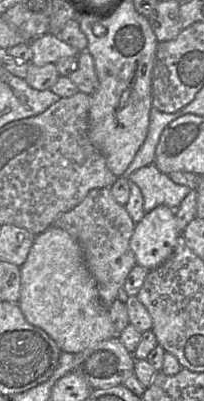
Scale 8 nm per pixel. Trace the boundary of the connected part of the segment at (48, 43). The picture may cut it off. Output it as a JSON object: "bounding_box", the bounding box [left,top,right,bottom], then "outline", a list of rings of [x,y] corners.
{"bounding_box":[29,32,80,67],"outline":[[[50,32],[29,43],[32,50],[31,63],[39,67],[49,63],[56,64],[63,58],[76,57],[80,53],[75,47],[62,41],[58,35]]]}

